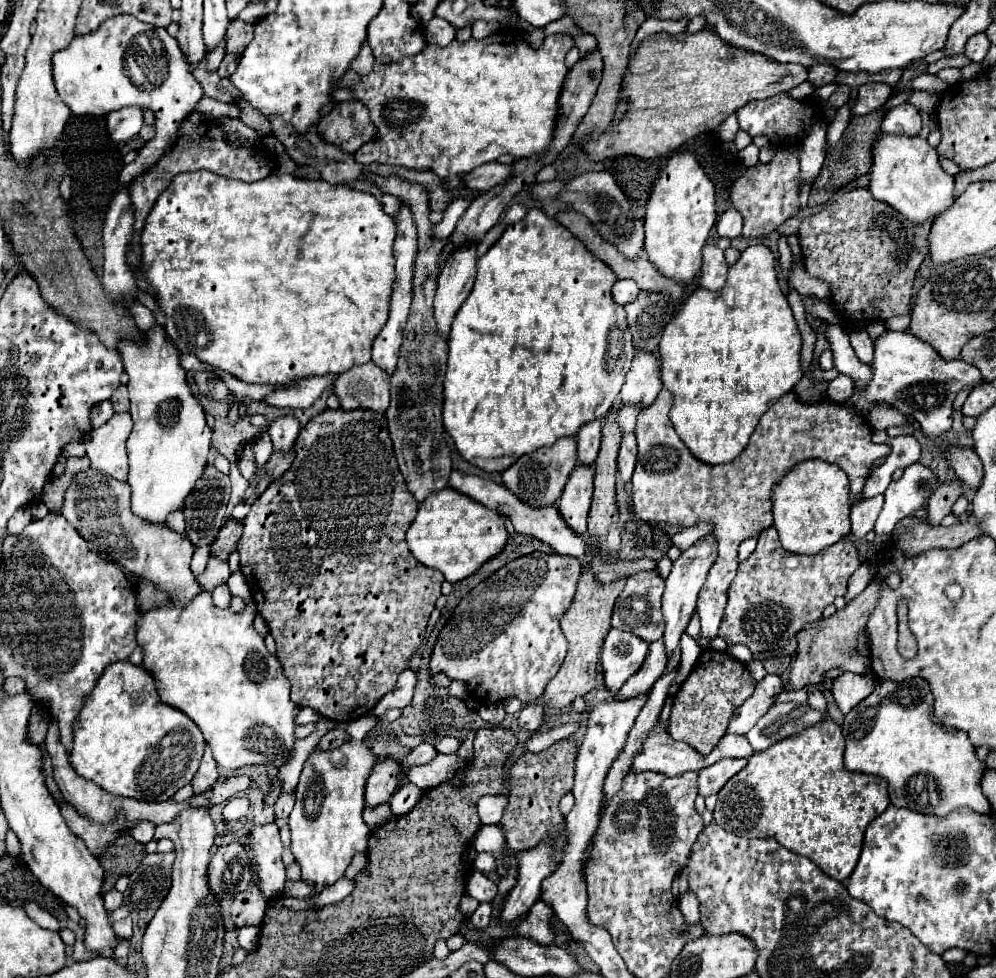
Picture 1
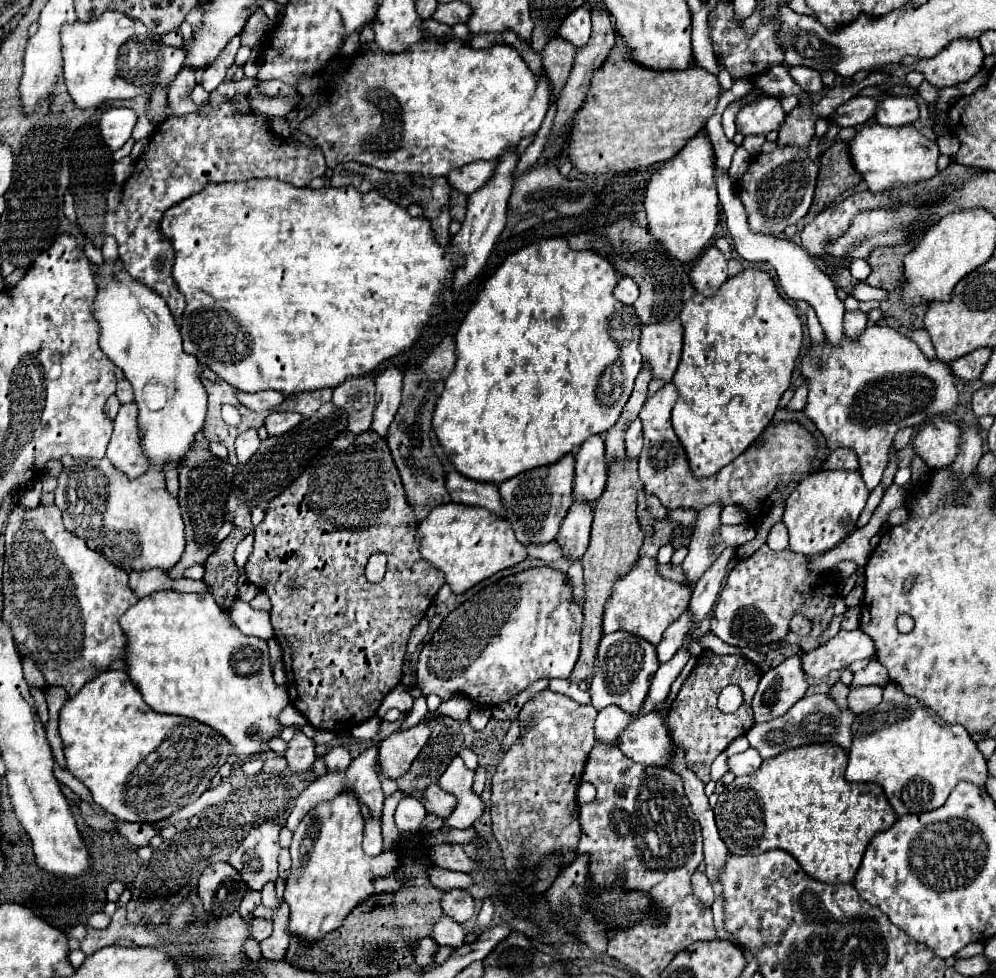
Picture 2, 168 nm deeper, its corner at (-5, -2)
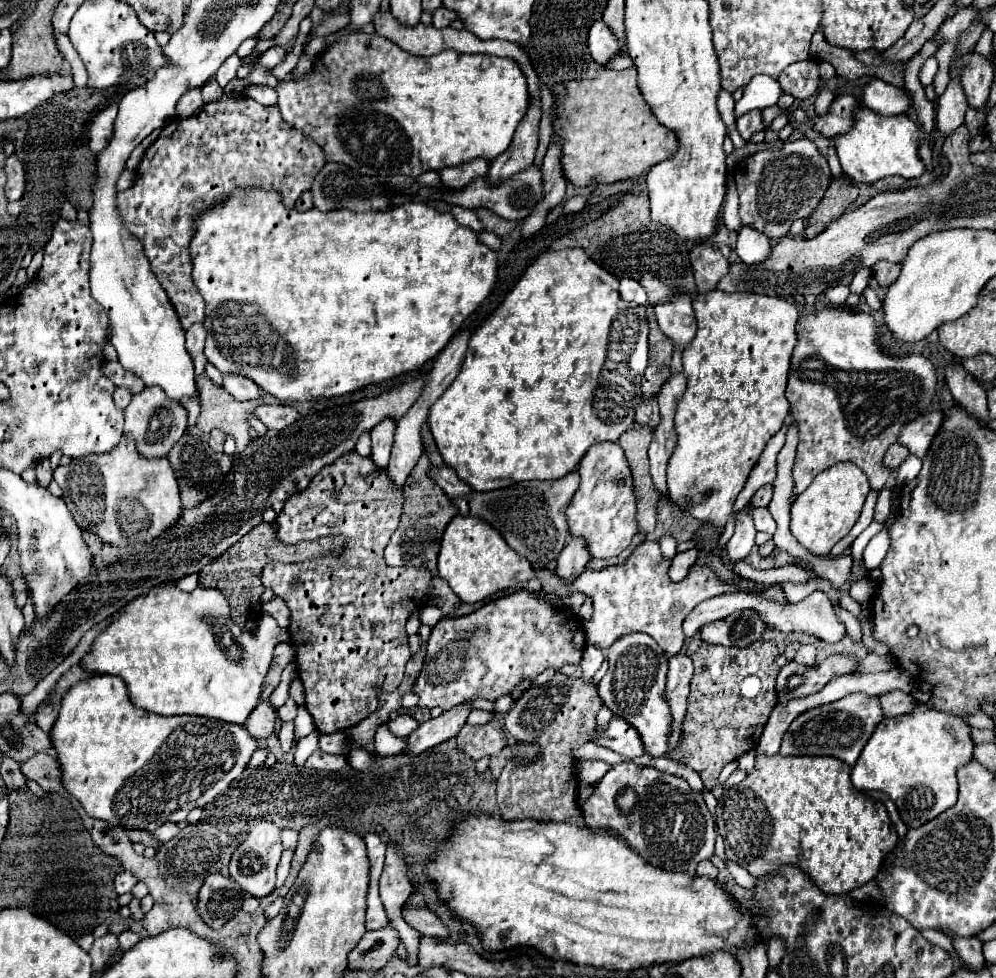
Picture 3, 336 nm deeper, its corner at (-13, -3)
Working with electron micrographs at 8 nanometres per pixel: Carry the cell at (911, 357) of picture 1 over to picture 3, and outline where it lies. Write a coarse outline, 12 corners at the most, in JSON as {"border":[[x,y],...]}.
{"border":[[869,313],[801,317],[787,399],[795,495],[885,451],[927,413],[931,361]]}

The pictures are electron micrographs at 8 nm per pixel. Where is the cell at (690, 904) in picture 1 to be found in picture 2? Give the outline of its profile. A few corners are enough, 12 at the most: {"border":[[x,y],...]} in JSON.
{"border":[[705,872],[693,874],[693,890],[703,902],[715,900]]}

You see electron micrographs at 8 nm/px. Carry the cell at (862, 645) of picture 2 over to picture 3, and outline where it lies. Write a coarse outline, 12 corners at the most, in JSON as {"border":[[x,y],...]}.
{"border":[[801,645],[795,661],[813,667],[817,663],[815,645]]}

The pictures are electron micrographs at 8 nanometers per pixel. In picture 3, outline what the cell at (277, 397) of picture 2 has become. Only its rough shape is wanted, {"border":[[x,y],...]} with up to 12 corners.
{"border":[[223,375],[237,401],[257,401],[263,389],[243,375]]}

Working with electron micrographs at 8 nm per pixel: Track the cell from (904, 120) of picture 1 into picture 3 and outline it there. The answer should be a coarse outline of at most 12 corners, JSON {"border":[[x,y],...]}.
{"border":[[881,79],[863,87],[863,105],[883,117],[907,113],[909,97]]}

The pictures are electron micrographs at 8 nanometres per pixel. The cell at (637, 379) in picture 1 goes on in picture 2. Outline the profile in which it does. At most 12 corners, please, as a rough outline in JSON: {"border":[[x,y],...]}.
{"border":[[681,320],[645,324],[639,342],[655,378],[673,378]]}

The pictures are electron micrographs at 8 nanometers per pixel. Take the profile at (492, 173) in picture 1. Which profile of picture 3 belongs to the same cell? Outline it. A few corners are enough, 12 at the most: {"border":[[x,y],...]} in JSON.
{"border":[[487,159],[443,169],[443,185],[463,189],[471,181],[485,177]]}

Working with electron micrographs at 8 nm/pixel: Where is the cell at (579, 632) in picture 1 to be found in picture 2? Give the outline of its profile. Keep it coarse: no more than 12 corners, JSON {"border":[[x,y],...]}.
{"border":[[613,460],[593,506],[581,656],[593,674],[613,582],[639,558],[637,460]]}

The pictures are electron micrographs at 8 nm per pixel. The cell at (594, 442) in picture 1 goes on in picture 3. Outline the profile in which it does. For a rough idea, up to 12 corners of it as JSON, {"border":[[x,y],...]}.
{"border":[[591,445],[567,507],[593,557],[617,557],[637,533],[623,449]]}

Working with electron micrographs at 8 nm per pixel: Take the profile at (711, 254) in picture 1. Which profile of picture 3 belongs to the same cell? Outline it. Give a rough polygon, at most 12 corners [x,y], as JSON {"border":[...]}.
{"border":[[719,247],[691,249],[697,291],[715,291],[729,271]]}

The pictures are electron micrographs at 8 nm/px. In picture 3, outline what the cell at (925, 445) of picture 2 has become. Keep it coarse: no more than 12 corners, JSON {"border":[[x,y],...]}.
{"border":[[925,413],[903,427],[899,443],[923,459],[945,415]]}

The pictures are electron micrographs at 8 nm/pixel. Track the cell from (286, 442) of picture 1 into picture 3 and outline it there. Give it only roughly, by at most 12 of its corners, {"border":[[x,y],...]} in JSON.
{"border":[[259,405],[255,417],[283,431],[299,419],[291,405]]}

